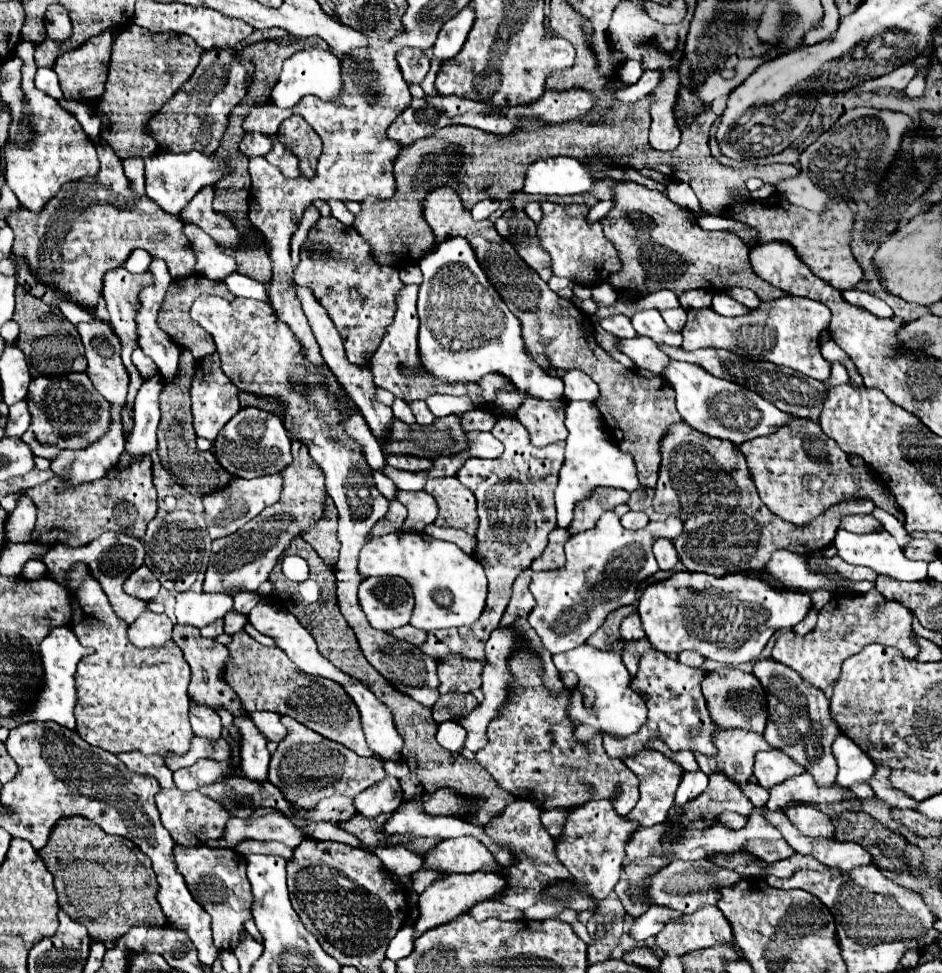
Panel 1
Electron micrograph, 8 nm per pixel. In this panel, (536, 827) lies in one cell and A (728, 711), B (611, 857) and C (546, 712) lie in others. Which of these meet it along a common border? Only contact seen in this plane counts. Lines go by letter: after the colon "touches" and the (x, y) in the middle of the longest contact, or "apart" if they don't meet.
A: apart
B: touches (565, 868)
C: touches (531, 802)

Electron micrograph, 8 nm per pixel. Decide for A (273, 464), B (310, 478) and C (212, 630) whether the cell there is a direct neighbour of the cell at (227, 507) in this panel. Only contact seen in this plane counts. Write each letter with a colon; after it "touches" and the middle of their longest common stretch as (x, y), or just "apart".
A: touches (257, 477)
B: touches (258, 514)
C: apart

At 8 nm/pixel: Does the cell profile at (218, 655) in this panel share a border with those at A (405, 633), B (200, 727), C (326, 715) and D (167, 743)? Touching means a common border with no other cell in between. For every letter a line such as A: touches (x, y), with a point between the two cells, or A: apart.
A: apart
B: touches (202, 703)
C: touches (231, 686)
D: touches (187, 664)

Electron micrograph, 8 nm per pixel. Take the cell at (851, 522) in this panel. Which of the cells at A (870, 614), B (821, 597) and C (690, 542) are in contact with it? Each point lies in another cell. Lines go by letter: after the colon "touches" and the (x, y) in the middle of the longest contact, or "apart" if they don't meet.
A: apart
B: apart
C: touches (852, 514)

